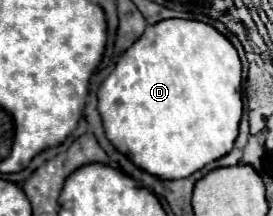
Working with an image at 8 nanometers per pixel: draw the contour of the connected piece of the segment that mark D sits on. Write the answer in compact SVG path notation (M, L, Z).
M174 18L174 20L162 20L162 22L154 24L154 26L148 26L144 30L144 34L118 58L114 72L98 88L98 112L102 116L106 138L130 162L134 162L144 172L148 172L148 174L152 174L156 178L162 178L162 180L186 178L186 176L194 174L196 170L204 168L206 164L226 156L232 150L234 140L238 138L238 124L240 124L240 116L242 116L242 64L240 64L240 58L236 54L236 48L218 30L214 30L212 26L208 26L204 22Z

